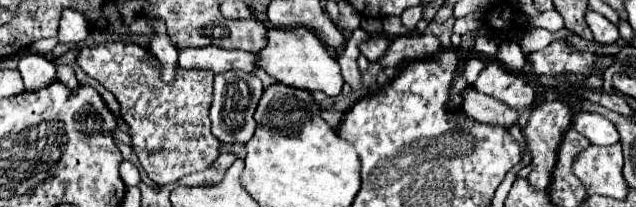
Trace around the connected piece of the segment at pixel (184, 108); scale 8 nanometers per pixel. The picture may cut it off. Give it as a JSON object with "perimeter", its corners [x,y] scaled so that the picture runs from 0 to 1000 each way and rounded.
{"perimeter":[[[171,198],[134,227],[121,256],[121,314],[165,430],[171,430],[190,507],[190,575],[200,594],[206,710],[225,797],[225,826],[247,894],[275,884],[288,845],[322,826],[344,758],[344,681],[332,652],[329,517],[335,449],[335,343],[278,333],[269,401],[253,382],[253,304],[247,275],[212,208]]]}

